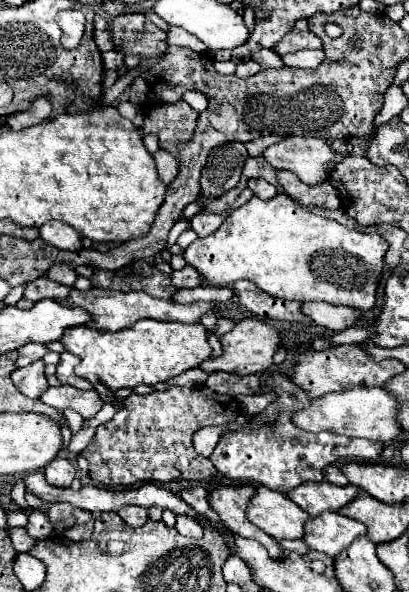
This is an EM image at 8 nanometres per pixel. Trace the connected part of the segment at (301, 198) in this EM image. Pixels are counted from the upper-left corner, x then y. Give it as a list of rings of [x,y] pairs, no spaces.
[[[277,170],[277,180],[279,180],[279,186],[285,190],[285,194],[291,196],[301,206],[313,206],[313,208],[325,208],[325,210],[341,208],[339,194],[335,192],[335,188],[331,188],[329,182],[309,186],[309,184],[303,184],[295,174],[287,170]]]

